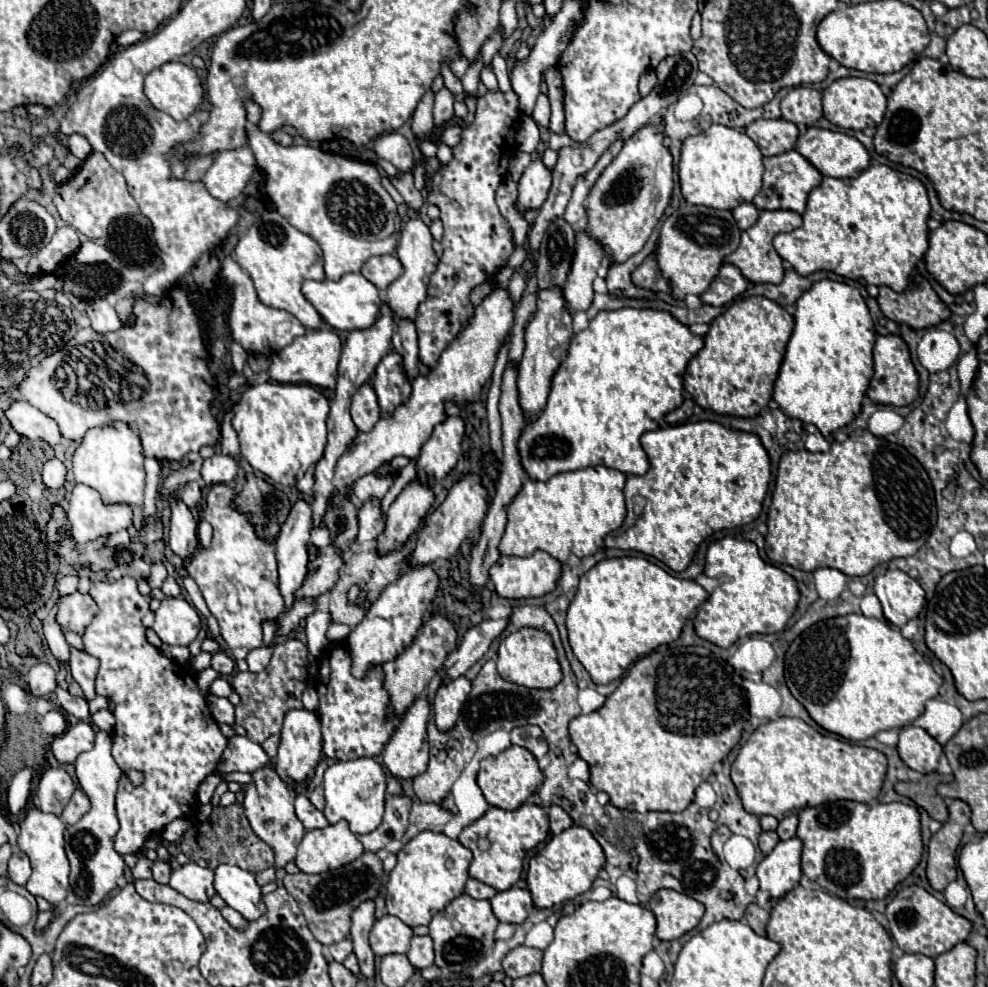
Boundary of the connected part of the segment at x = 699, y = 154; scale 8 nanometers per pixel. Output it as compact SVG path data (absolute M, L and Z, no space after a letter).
M712 124L708 130L684 140L678 174L682 196L690 204L732 210L742 202L752 202L752 198L762 188L762 152L752 142L752 138L746 136L746 132L722 124Z

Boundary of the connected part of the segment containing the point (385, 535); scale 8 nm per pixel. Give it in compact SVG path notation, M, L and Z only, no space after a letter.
M412 480L388 508L386 528L376 538L378 554L384 556L400 550L404 542L418 530L422 518L432 508L432 502L434 492L428 486L422 486L418 480Z

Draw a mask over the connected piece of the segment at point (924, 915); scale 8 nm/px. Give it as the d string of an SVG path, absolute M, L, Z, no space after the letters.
M920 886L902 888L886 906L884 914L890 922L890 934L894 942L908 954L922 952L930 958L936 958L938 954L948 952L956 944L964 942L972 930L972 922L968 918L956 914L948 904L940 902Z

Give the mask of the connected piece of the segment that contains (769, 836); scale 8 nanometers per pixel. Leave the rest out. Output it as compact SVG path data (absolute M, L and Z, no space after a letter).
M762 832L760 834L760 840L758 840L758 846L764 854L770 854L770 850L774 850L774 846L778 844L778 834L776 832Z

